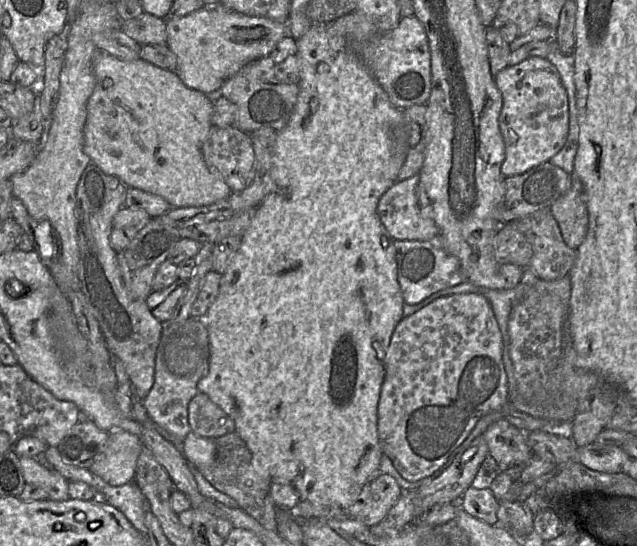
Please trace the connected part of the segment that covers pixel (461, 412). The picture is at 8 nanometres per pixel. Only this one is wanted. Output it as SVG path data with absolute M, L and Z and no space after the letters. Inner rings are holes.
M452 294L437 298L417 312L407 317L403 317L396 325L391 336L390 343L384 357L384 365L385 378L378 404L378 434L380 444L383 453L391 459L394 467L397 469L400 475L410 482L419 482L444 468L448 457L468 437L476 423L478 423L482 417L490 413L503 413L503 418L500 420L506 420L508 423L519 428L525 433L531 431L543 431L553 434L570 436L570 422L563 423L557 420L533 417L517 410L510 405L507 376L503 364L502 335L491 305L489 304L488 300L480 294Z

